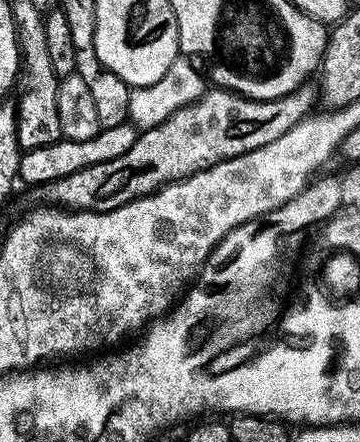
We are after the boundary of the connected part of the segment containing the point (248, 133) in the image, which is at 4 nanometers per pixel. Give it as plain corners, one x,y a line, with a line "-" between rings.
307,83
271,101
254,101
239,93
229,93
227,89
207,88
197,101
180,107
166,121
141,130
124,155
108,159
108,163
92,163
92,167
37,186
36,193
42,200
39,202
67,211
107,213
116,207
124,207
124,203
155,193
172,181
183,181
201,169
256,151
256,147
280,139
284,131
300,123
315,108
314,101
316,105
320,93
312,85

